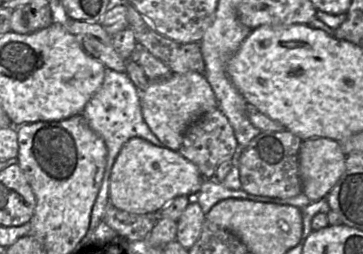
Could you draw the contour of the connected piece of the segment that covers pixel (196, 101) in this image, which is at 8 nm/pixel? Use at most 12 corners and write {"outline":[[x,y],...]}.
{"outline":[[197,72],[151,81],[143,118],[178,151],[187,128],[217,108]]}

